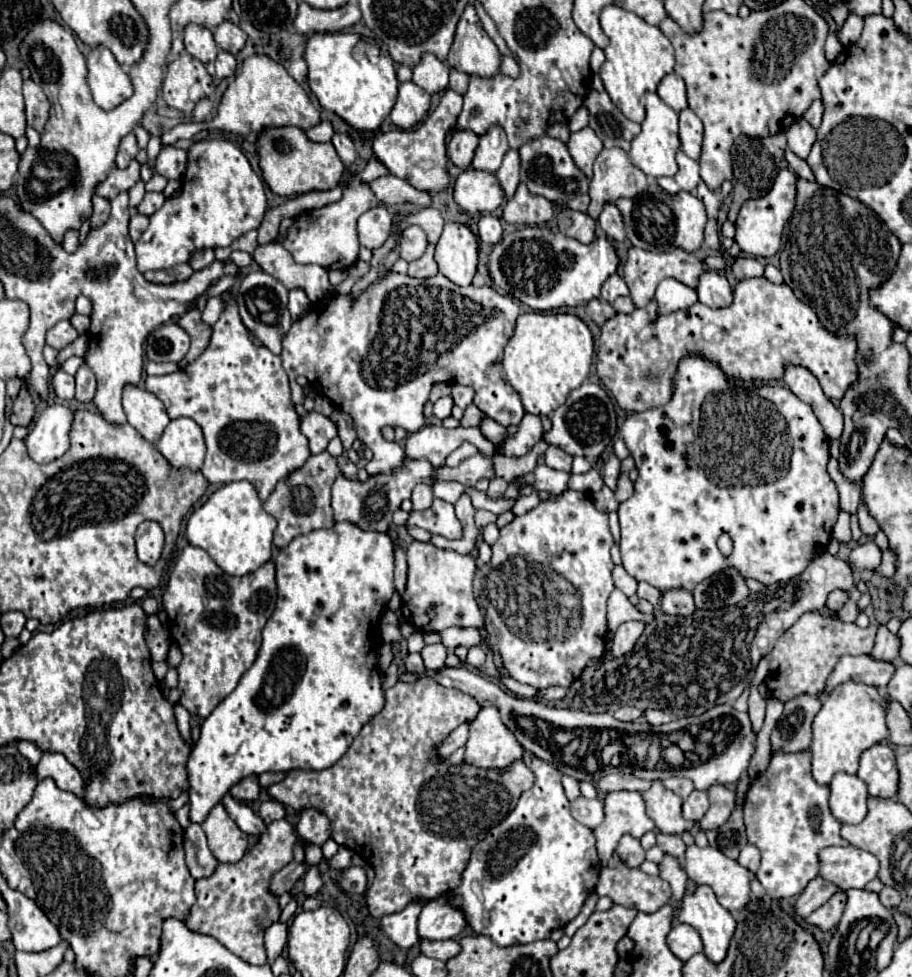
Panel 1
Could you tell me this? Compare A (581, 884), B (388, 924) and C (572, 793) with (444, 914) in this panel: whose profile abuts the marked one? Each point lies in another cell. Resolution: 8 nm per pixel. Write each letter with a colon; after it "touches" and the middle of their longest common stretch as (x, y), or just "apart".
A: touches (457, 908)
B: touches (418, 923)
C: apart

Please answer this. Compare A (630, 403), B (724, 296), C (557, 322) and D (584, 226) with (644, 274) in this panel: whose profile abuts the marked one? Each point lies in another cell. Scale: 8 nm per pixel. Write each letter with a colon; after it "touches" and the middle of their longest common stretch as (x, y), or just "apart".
A: touches (645, 305)
B: touches (699, 279)
C: apart
D: apart

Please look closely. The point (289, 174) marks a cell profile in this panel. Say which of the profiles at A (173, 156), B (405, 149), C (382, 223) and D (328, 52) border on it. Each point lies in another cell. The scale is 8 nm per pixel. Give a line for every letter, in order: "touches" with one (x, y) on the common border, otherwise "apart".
A: apart
B: apart
C: apart
D: apart

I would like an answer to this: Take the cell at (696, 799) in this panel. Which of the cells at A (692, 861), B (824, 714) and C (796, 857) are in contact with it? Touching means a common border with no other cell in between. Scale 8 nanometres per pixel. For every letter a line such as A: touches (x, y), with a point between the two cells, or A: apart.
A: apart
B: apart
C: apart

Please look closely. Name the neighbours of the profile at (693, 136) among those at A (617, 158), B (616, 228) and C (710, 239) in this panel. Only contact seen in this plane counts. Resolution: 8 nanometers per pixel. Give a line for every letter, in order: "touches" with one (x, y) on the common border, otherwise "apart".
A: apart
B: apart
C: apart

